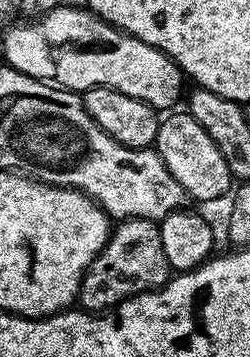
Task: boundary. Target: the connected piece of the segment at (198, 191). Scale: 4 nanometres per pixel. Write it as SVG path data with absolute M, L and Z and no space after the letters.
M173 110L166 116L169 117L161 120L157 131L155 150L159 158L163 158L167 170L171 170L175 182L179 182L179 186L185 191L186 197L217 200L225 191L228 193L234 178L223 154L219 154L219 146L211 142L211 134L207 134L207 130L203 130L203 126L199 126L199 122L195 122L195 118L188 111Z

